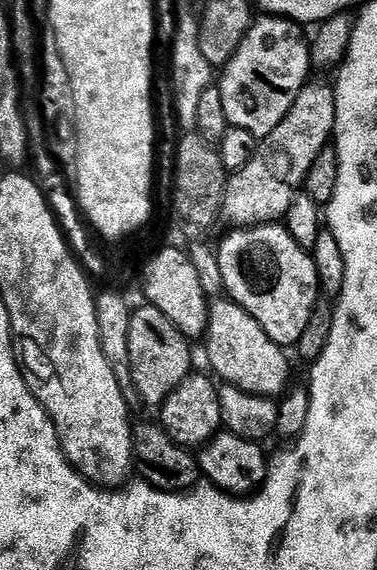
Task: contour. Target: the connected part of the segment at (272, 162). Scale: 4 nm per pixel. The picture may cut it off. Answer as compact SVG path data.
M309 82L297 94L297 102L281 118L281 122L273 131L258 141L258 148L252 154L250 162L239 171L232 171L227 181L225 198L223 199L224 217L228 216L235 226L254 226L257 224L273 224L282 221L296 192L304 187L307 171L313 166L317 156L324 147L330 145L335 131L335 90L330 83L315 84Z

